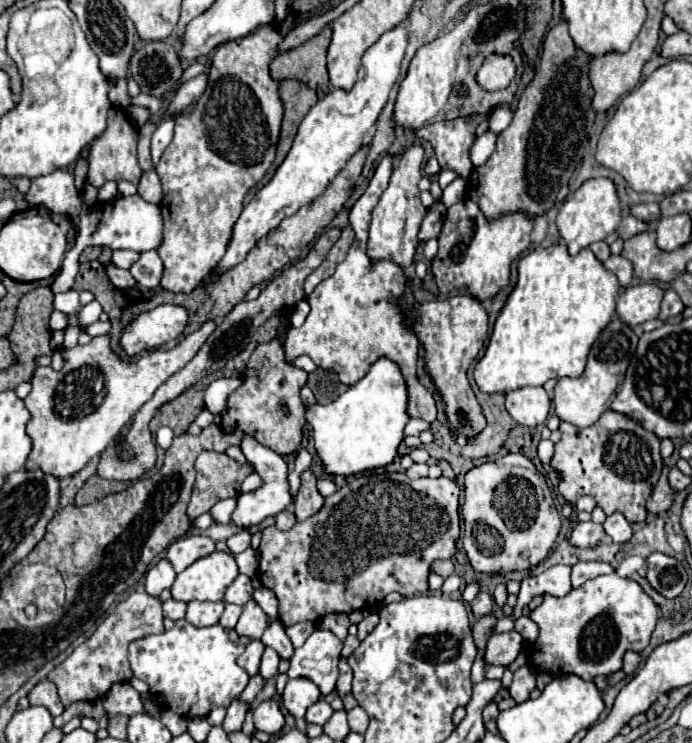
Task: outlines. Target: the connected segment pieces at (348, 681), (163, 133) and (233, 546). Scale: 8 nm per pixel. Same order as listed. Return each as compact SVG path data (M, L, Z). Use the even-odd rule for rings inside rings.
M342 657L340 659L340 677L336 683L336 691L340 697L344 697L346 693L350 693L350 685L352 685L352 669L348 665L348 661Z
M168 115L160 125L158 129L154 131L152 135L152 161L156 165L156 161L160 159L160 155L164 153L164 149L170 145L172 141L172 135L174 135L174 121L176 121L176 115Z
M240 529L236 535L232 535L228 539L228 547L230 547L230 553L242 553L246 547L250 547L250 533L246 529Z

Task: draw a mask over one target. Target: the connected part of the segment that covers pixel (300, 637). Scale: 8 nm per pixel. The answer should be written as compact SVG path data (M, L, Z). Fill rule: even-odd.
M306 621L306 623L297 623L296 625L288 627L286 631L291 642L294 643L294 647L300 647L314 629L316 629L316 625L312 621Z

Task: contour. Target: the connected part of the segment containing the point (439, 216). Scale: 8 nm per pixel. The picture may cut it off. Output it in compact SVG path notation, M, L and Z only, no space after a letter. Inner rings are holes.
M436 201L424 221L422 221L422 227L420 227L420 233L418 233L418 239L420 241L428 241L432 237L438 237L440 235L440 229L442 229L442 223L444 223L444 217L446 217L446 207L442 205L442 201Z

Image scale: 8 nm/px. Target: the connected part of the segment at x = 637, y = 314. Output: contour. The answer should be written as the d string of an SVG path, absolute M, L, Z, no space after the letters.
M638 283L626 287L616 299L618 317L636 327L648 319L656 319L660 313L660 301L664 291L656 283Z

